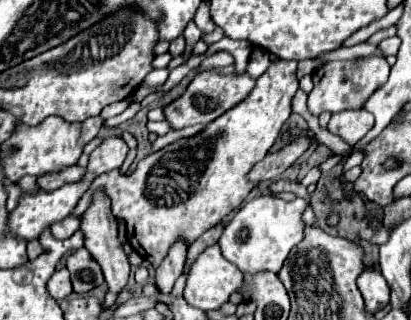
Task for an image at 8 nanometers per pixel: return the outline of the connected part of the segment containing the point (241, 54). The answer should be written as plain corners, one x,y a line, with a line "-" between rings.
222,37
218,43
214,43
212,47
208,47
206,55
214,53
214,51
220,51
220,49
224,49
224,51
228,51
228,53
232,53
232,55
234,55
234,59
236,59
236,63
234,63
236,73
246,71
248,55
250,55
250,43
248,43
248,41
234,41
234,39

